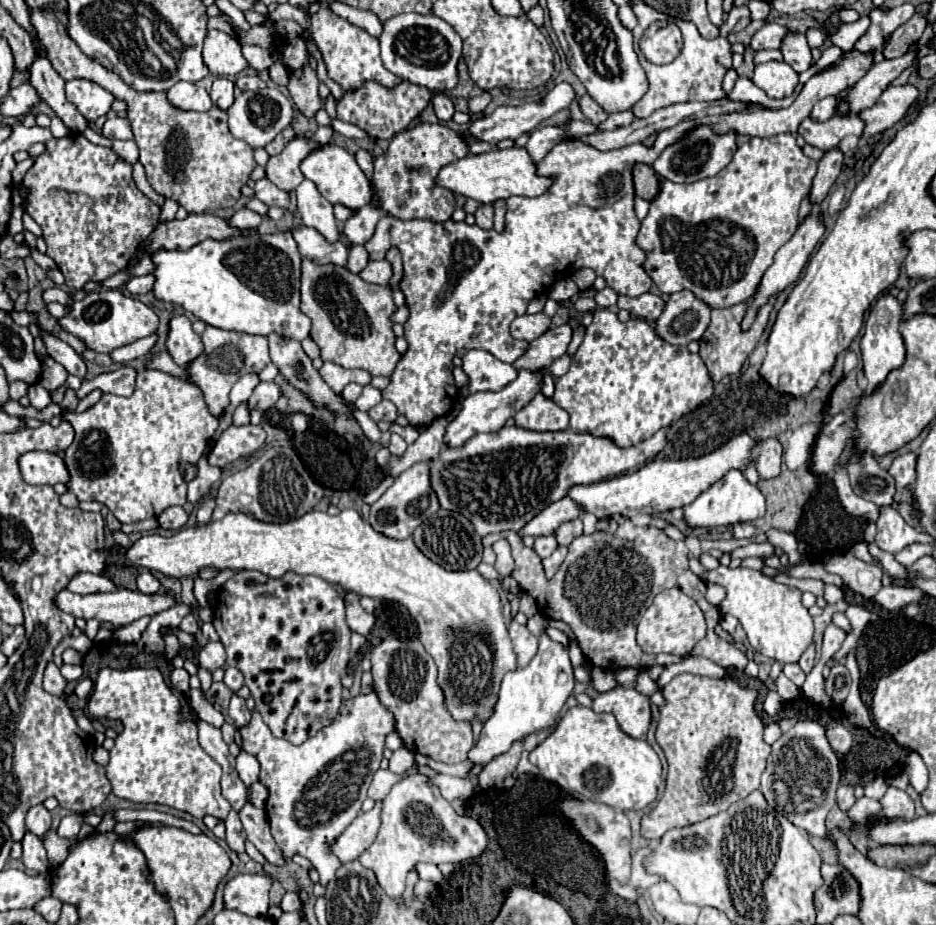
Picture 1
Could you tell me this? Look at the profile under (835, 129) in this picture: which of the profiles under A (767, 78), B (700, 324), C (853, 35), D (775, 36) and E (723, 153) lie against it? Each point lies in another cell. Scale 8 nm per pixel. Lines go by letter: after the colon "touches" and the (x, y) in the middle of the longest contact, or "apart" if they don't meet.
A: apart
B: apart
C: apart
D: apart
E: apart

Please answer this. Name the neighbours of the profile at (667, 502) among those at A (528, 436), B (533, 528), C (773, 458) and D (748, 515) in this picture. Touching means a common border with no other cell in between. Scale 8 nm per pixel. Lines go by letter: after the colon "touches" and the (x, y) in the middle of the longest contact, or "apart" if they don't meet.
A: touches (609, 477)
B: touches (575, 502)
C: touches (755, 452)
D: touches (713, 483)

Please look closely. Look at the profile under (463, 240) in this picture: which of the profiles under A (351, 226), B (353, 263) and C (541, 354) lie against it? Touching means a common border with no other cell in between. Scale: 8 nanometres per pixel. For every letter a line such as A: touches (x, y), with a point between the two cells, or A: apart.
A: touches (375, 228)
B: touches (367, 252)
C: touches (522, 353)

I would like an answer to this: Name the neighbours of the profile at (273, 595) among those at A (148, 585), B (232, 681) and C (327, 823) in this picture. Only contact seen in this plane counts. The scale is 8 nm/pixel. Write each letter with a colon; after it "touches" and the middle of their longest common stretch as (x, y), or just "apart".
A: apart
B: touches (238, 670)
C: touches (287, 739)

